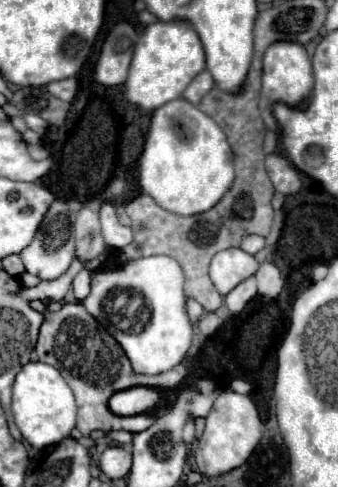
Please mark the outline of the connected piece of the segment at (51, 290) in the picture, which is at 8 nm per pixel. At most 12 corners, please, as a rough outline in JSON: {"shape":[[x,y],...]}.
{"shape":[[78,259],[70,269],[52,281],[40,281],[22,289],[24,299],[62,301],[72,279],[82,269]]}

